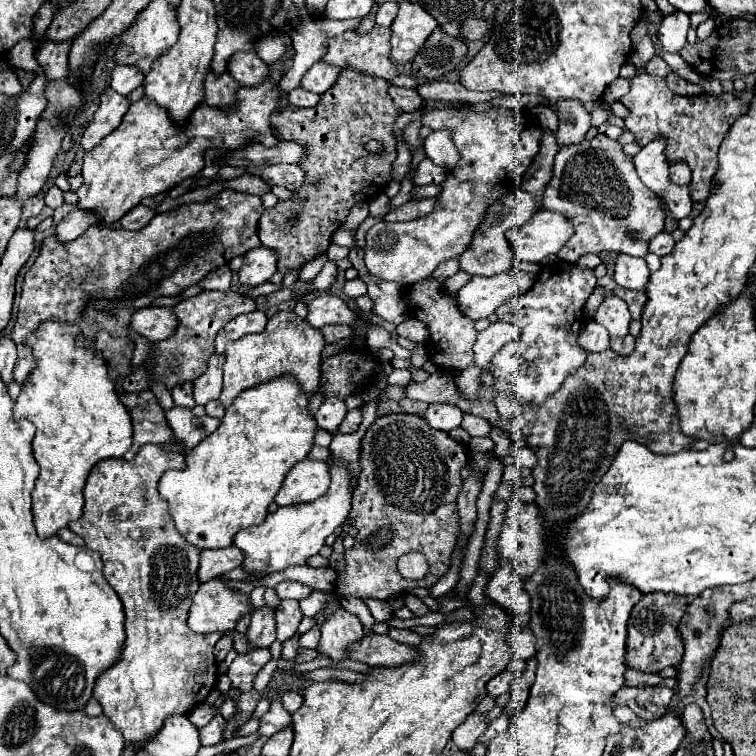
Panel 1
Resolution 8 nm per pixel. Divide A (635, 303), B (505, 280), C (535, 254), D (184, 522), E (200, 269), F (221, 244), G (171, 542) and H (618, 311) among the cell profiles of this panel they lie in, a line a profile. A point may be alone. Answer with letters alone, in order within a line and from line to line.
A
B
C
D
E F
G
H

